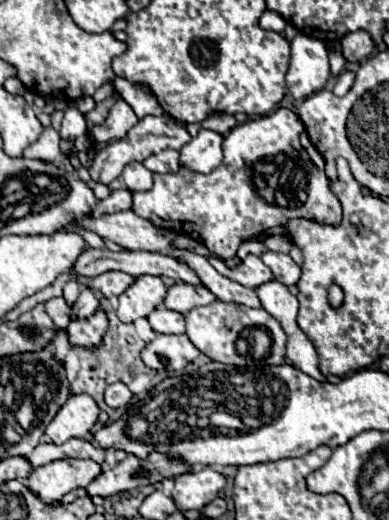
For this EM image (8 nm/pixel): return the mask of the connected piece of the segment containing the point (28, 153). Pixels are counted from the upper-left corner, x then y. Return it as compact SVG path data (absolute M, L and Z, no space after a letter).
M53 127L43 129L43 135L39 137L39 141L33 143L31 147L27 147L23 157L47 159L47 161L53 161L53 163L63 163L65 157L59 151L59 143L61 143L61 137L59 137L59 133Z

